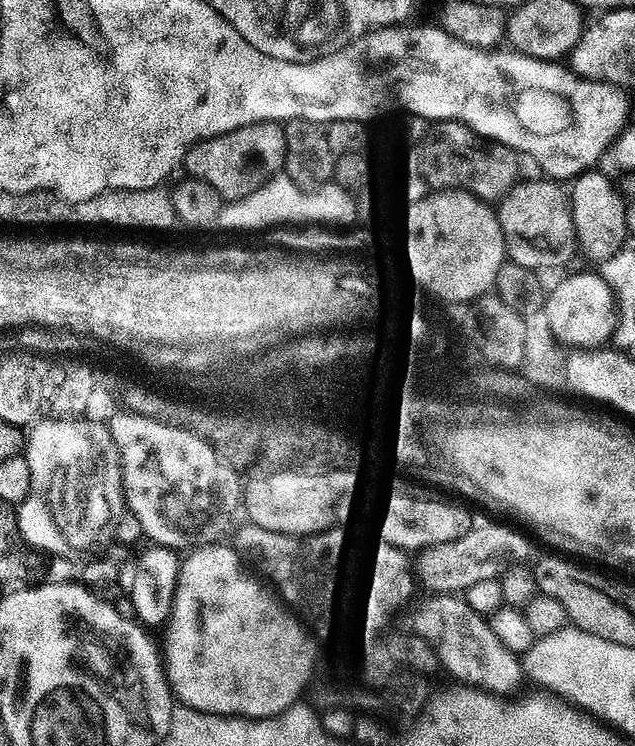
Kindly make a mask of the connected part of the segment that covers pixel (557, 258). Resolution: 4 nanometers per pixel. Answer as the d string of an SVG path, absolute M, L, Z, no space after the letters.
M551 178L539 179L521 179L513 184L498 201L496 221L500 223L504 250L511 263L533 270L560 268L578 256L570 196L565 189L564 192L560 189L563 187L557 181Z

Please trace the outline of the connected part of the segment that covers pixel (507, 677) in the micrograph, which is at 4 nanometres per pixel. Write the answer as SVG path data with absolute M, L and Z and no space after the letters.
M432 594L427 597L412 612L411 631L432 645L436 652L437 661L453 676L453 681L470 688L483 688L486 692L497 694L512 694L517 691L520 680L522 681L522 664L517 653L510 651L499 641L494 634L491 623L483 618L479 611L471 608L464 598L456 594Z

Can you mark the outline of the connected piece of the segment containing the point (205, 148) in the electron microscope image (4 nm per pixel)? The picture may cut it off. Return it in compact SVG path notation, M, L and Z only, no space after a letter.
M265 122L242 126L221 136L196 141L184 155L183 167L188 168L189 177L206 182L213 193L224 198L239 198L273 174L279 173L284 158L286 159L285 129L279 123Z

